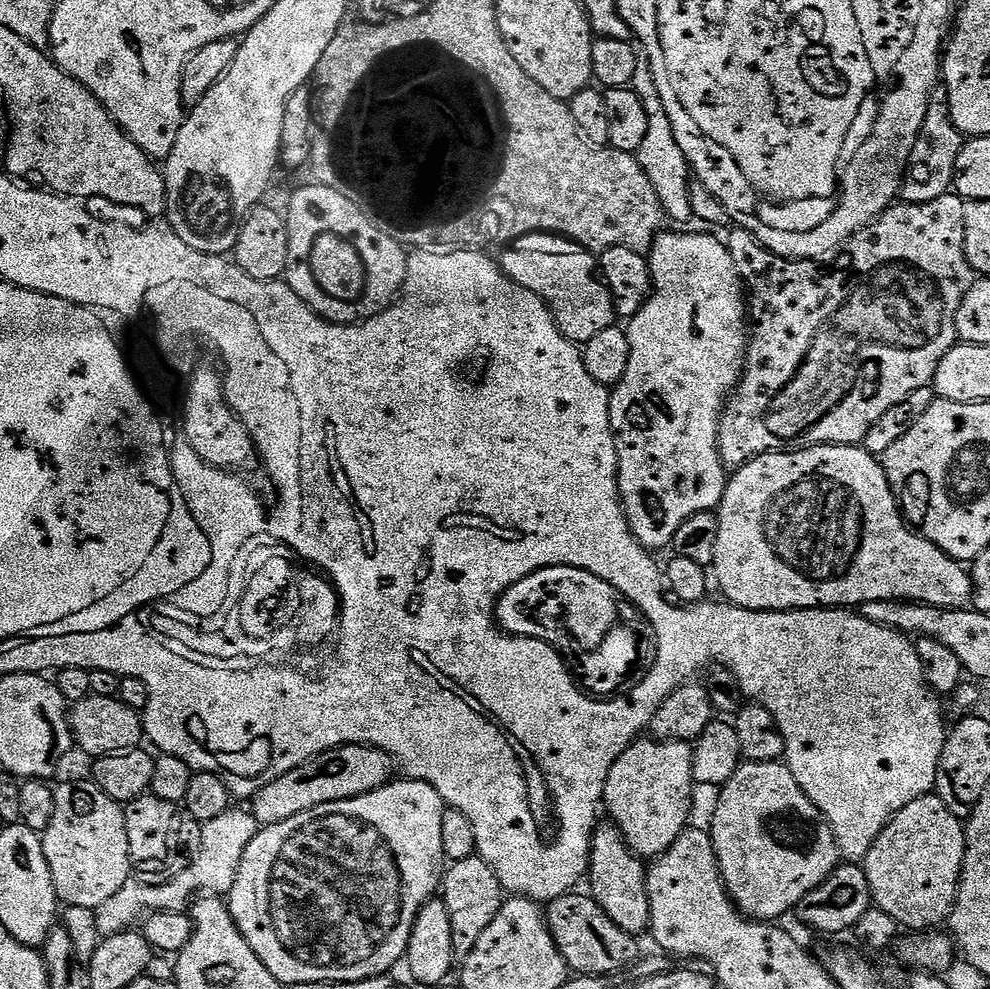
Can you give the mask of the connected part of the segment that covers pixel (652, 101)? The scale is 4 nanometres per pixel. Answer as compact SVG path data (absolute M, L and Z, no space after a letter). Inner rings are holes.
M643 51L636 53L636 65L634 66L634 78L631 89L642 98L642 106L646 106L646 118L650 123L646 129L646 139L634 155L642 166L646 178L650 178L650 186L654 186L654 194L658 194L658 202L662 206L665 217L672 220L673 225L688 226L693 223L694 217L690 206L690 186L694 183L690 175L690 169L686 162L686 154L682 154L682 146L678 146L678 138L674 138L674 126L670 124L670 118L666 114L666 108L662 104L662 96L658 94L658 88L654 82L654 74L651 72L650 58Z

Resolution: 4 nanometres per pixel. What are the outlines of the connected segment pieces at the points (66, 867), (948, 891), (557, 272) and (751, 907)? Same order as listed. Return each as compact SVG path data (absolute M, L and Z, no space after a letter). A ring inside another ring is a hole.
M88 778L57 787L55 793L54 818L42 839L57 901L68 908L95 910L133 875L124 808Z
M929 794L918 798L914 802L910 802L910 806L906 806L898 815L893 816L888 821L888 825L882 830L882 834L878 834L878 838L874 842L874 846L870 846L870 850L864 855L862 867L866 878L870 882L870 890L872 891L872 903L877 908L886 910L886 914L890 914L890 918L894 918L894 922L898 922L901 929L908 928L924 928L920 930L932 930L935 924L943 925L948 917L952 915L952 907L956 904L956 896L960 893L960 875L964 869L964 851L966 850L966 842L964 841L965 825L962 823L961 817L950 814L950 810L946 810L946 802L942 802L942 798L935 794Z
M512 246L507 249L508 252L504 257L499 257L498 263L501 268L503 268L504 273L508 275L511 280L518 282L518 286L526 286L526 290L530 290L534 294L538 294L545 302L547 302L548 307L552 309L552 315L556 318L556 325L562 330L562 334L567 340L571 340L573 344L577 346L583 346L590 342L590 338L595 338L598 334L602 334L602 330L613 327L617 323L618 313L616 310L616 305L613 301L611 294L608 292L607 288L604 287L603 283L598 279L598 260L593 253L587 250L575 250L576 252L535 252L532 248L516 248L520 246Z
M741 763L738 771L722 785L719 792L716 809L712 812L710 835L728 895L745 917L756 922L779 921L779 916L787 912L789 915L796 904L802 902L802 898L806 898L806 894L813 892L823 880L827 880L841 863L836 836L814 802L806 798L802 786L794 782L794 774L790 774L787 763Z

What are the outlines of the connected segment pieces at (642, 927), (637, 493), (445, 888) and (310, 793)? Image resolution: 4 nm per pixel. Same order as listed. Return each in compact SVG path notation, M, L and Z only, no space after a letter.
M611 822L601 823L592 834L592 856L588 860L586 884L592 887L590 895L596 905L622 930L626 930L634 937L639 937L640 932L649 931L652 919L650 918L650 898L648 897L648 868L645 861L628 847L619 828Z
M664 230L652 243L650 267L652 270L652 294L642 306L637 316L627 321L626 331L630 342L630 366L620 383L615 385L608 405L610 406L610 422L612 434L616 438L616 457L618 458L618 486L620 487L620 503L628 519L634 538L644 548L657 550L667 549L671 545L674 534L678 534L678 526L699 512L713 511L722 502L724 491L728 485L729 473L724 470L724 463L718 450L718 430L720 419L724 413L724 405L729 396L736 390L740 377L744 375L744 359L748 357L748 341L750 339L750 316L746 311L746 289L740 283L740 275L734 266L734 258L730 258L730 250L723 239L707 236L704 232L688 232L692 230Z
M477 854L447 865L442 885L442 899L450 914L453 953L463 958L470 954L470 950L474 950L474 946L478 946L478 938L482 938L486 926L494 922L498 910L504 904L506 893L494 870L490 870L488 863Z
M366 744L332 746L329 752L328 749L321 751L313 760L290 770L290 774L282 774L282 778L270 782L270 786L256 793L251 797L250 811L260 826L286 822L286 818L294 818L294 814L302 814L314 806L352 800L355 796L384 787L393 779L392 768L392 757L381 748L369 748Z

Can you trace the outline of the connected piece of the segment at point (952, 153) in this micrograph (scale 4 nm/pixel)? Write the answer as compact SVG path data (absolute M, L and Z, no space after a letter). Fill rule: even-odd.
M938 86L932 91L932 97L922 122L922 130L914 142L912 157L908 159L908 168L904 172L904 183L900 185L900 196L906 204L925 204L934 202L934 198L949 195L956 178L958 154L962 154L966 143L963 132L954 126L954 118L948 105L948 90Z

